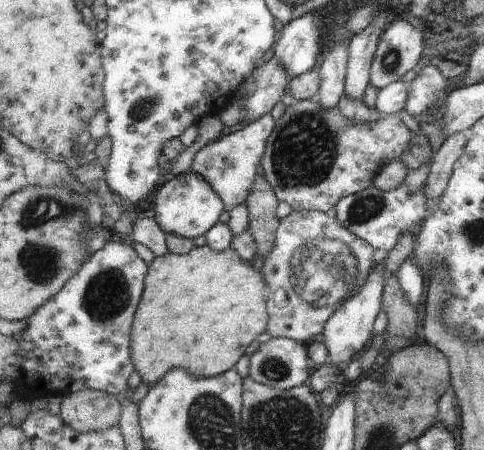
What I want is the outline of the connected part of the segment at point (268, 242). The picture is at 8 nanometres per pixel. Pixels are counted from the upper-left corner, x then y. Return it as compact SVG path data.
M264 174L258 177L256 187L252 195L248 197L249 208L251 209L251 228L249 229L259 245L259 253L265 259L276 247L277 231L281 224L278 217L280 200L274 186L266 179Z

